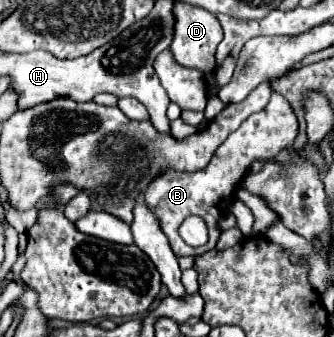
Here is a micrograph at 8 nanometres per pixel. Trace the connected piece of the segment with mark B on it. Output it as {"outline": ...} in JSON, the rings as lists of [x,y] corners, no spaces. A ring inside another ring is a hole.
{"outline":[[[274,92],[268,106],[262,112],[256,112],[250,118],[246,118],[242,122],[242,126],[224,140],[224,144],[214,152],[210,164],[204,170],[198,170],[198,172],[168,170],[166,174],[162,174],[154,182],[150,182],[150,186],[144,192],[146,206],[152,214],[156,214],[156,218],[162,226],[162,232],[170,238],[170,248],[176,252],[178,258],[180,256],[198,256],[198,254],[204,254],[204,252],[214,249],[220,237],[218,222],[228,212],[230,204],[234,202],[236,190],[238,190],[240,182],[244,180],[252,162],[274,158],[282,148],[290,146],[296,136],[298,136],[298,118],[296,118],[290,102],[286,102],[286,98],[282,98],[282,94]],[[192,214],[204,218],[204,222],[210,230],[208,242],[198,248],[188,246],[178,234],[178,228],[184,222],[184,218],[188,218]]]}

